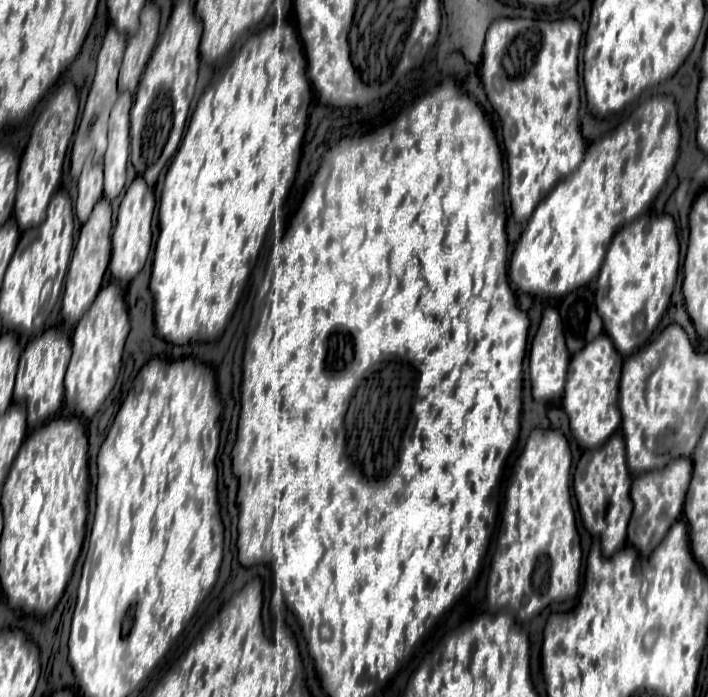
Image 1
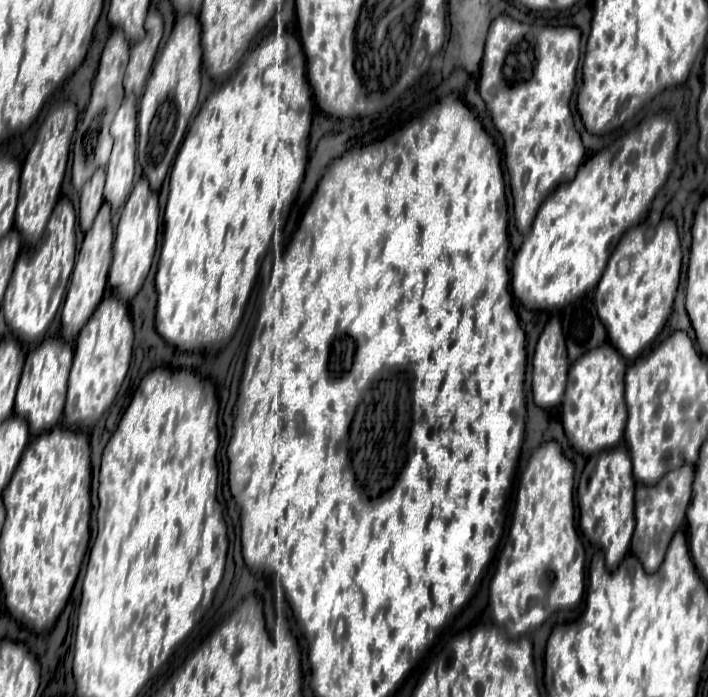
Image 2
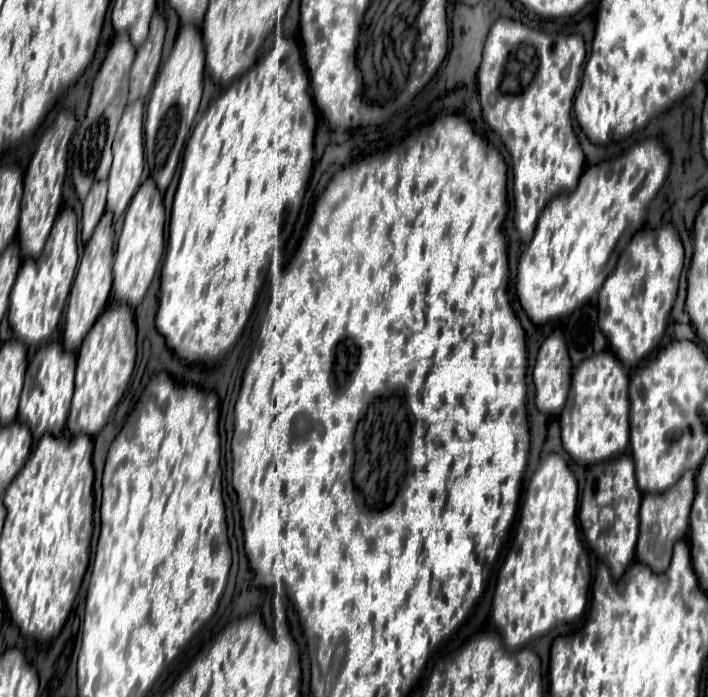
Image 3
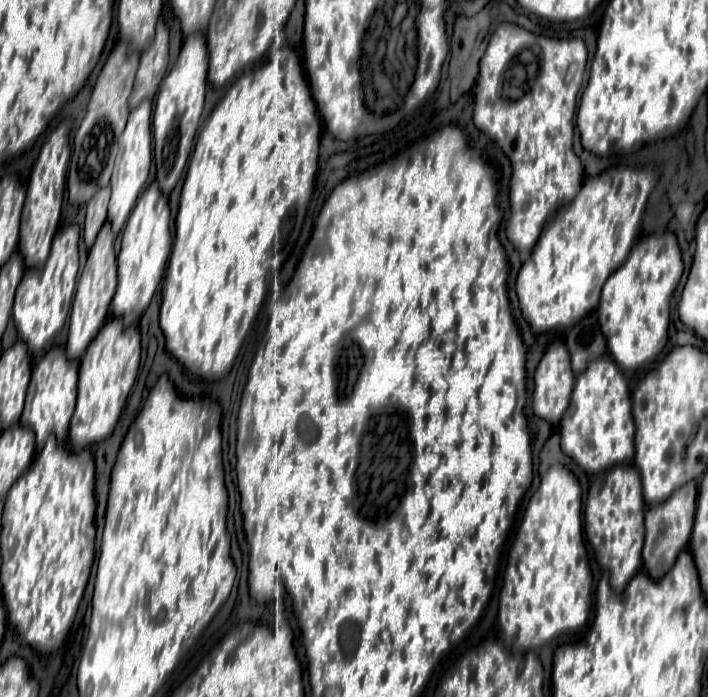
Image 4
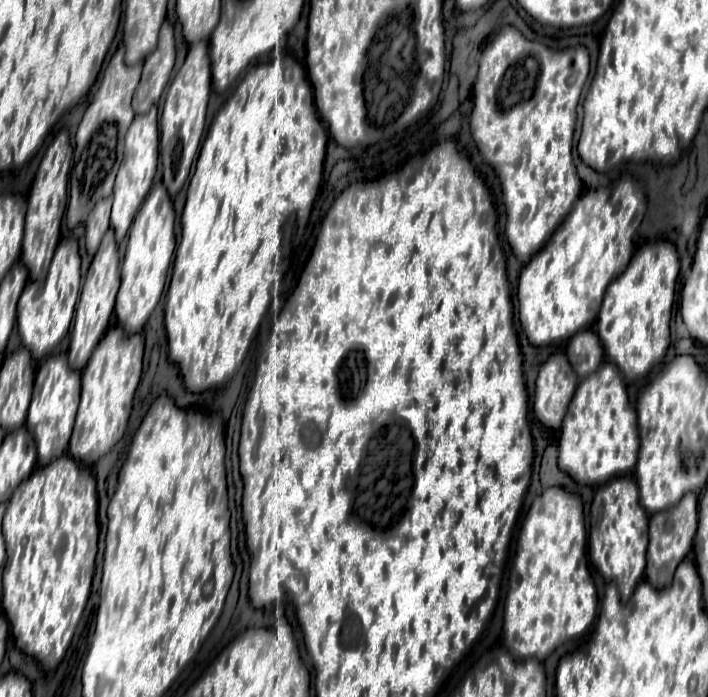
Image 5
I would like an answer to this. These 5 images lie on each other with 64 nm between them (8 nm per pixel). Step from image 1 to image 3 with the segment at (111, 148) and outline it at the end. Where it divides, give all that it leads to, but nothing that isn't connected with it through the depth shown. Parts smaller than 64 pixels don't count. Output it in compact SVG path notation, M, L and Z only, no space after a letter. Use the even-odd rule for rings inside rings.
M136 100L124 108L124 114L120 118L116 140L114 140L114 162L108 176L108 210L114 214L114 218L120 218L124 210L128 208L134 192L140 186L140 176L144 168L144 150L142 150L142 122L144 122L144 102Z

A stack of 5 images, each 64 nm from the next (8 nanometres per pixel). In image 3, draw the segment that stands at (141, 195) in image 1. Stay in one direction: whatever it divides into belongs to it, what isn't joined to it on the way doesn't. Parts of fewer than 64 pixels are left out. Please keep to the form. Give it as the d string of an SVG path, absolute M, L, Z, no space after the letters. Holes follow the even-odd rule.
M152 178L140 184L136 190L130 206L124 214L124 226L118 238L116 254L114 254L114 284L112 284L112 298L114 302L138 306L160 268L160 258L164 252L164 206L162 194L156 190Z

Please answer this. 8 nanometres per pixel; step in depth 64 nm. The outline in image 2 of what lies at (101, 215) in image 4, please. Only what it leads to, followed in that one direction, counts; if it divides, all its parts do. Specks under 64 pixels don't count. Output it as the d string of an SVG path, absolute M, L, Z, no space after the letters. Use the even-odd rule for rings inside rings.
M98 168L82 188L82 194L80 194L80 228L84 232L90 228L100 204L104 202L104 198L102 198L104 180L106 180L106 174L102 168Z

